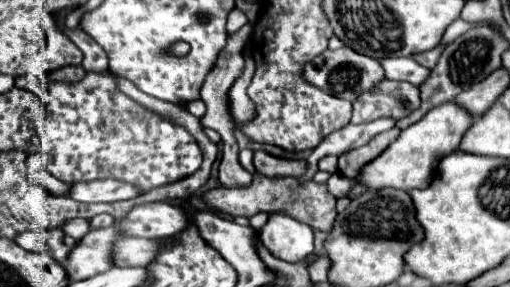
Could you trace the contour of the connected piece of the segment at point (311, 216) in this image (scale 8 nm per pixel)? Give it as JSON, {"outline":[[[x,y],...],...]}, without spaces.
{"outline":[[[261,173],[253,175],[253,183],[249,187],[237,187],[237,189],[227,189],[227,187],[217,187],[205,193],[205,203],[211,209],[217,209],[225,215],[237,217],[253,217],[259,211],[273,211],[273,213],[285,213],[295,217],[297,221],[305,221],[309,227],[319,229],[319,231],[329,231],[335,221],[335,197],[327,191],[325,185],[319,185],[315,181],[309,181],[305,185],[297,185],[295,179],[285,177],[285,179],[269,179],[263,177]]]}

